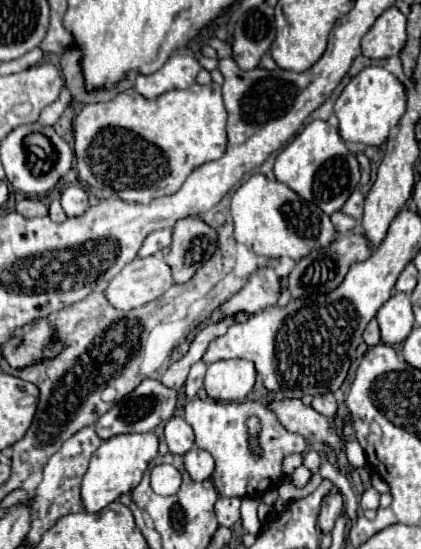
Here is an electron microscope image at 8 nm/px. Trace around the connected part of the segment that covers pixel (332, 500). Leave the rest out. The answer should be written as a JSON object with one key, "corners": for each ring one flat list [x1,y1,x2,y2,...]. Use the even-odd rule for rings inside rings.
{"corners":[[329,493,323,499,321,513,319,513,319,527,321,527,321,531,329,533,341,513,343,513,343,497,341,497,341,493]]}

